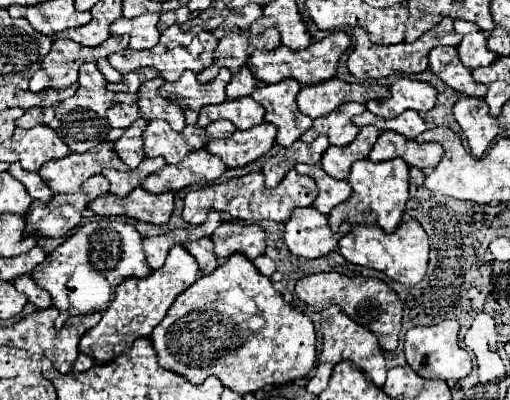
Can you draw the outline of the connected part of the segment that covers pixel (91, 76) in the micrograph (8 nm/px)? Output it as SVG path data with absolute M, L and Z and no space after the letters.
M83 64L79 70L79 90L75 96L71 96L69 100L55 104L51 108L29 108L25 110L25 114L21 118L17 118L17 126L19 128L33 128L39 124L51 126L53 130L57 130L57 136L71 148L71 152L87 152L91 148L95 148L97 144L101 144L107 138L109 122L107 122L107 110L113 108L115 104L135 104L137 96L135 94L125 94L125 92L109 92L107 90L107 80L103 78L103 74L97 70L95 64Z

